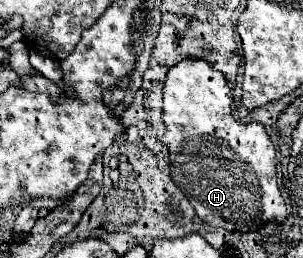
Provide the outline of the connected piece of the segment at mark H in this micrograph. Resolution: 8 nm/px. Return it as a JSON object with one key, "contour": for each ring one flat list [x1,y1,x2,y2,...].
{"contour":[[186,57,168,69,162,119,168,127,162,143,168,145,170,151,170,175,204,223,212,227,224,227,228,231,252,231,266,221,286,219,286,207,276,177,274,145,260,123,240,125,232,117,230,83,220,71,212,69,206,59]]}

